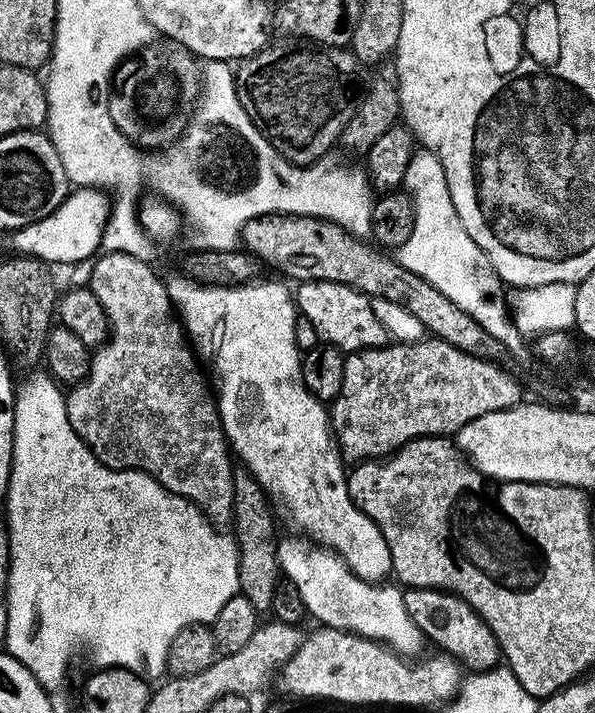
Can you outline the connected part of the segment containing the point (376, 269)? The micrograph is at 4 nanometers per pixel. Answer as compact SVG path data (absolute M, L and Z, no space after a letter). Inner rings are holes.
M259 216L257 220L246 222L239 239L257 260L267 267L269 264L285 272L289 281L329 280L350 286L372 300L387 298L410 310L410 314L422 322L425 333L437 340L450 342L450 346L483 360L496 362L501 359L499 356L505 355L498 338L486 334L486 330L482 330L470 314L450 302L450 298L446 298L440 290L434 290L430 282L401 267L395 259L390 260L386 257L389 255L378 250L374 252L371 243L368 245L361 237L350 235L329 220L319 220L313 216Z

